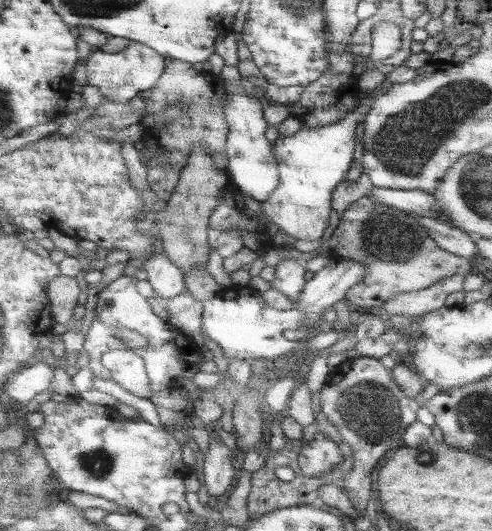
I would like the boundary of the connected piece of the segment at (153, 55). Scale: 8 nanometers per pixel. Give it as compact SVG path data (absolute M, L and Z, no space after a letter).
M132 41L132 45L126 47L122 53L106 53L102 49L96 49L90 53L86 61L88 61L86 67L88 83L90 83L88 87L98 87L104 93L104 97L120 103L134 101L140 93L154 89L168 67L168 59L164 55L138 41Z

